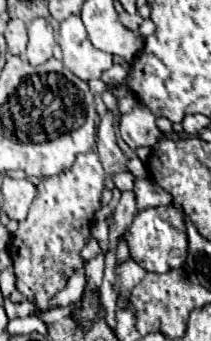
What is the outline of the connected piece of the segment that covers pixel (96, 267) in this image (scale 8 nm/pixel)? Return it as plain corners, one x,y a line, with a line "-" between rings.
100,251
94,259
90,259
86,263
86,277
88,277
88,283
86,287
100,287
102,283
102,275
104,275
104,253

